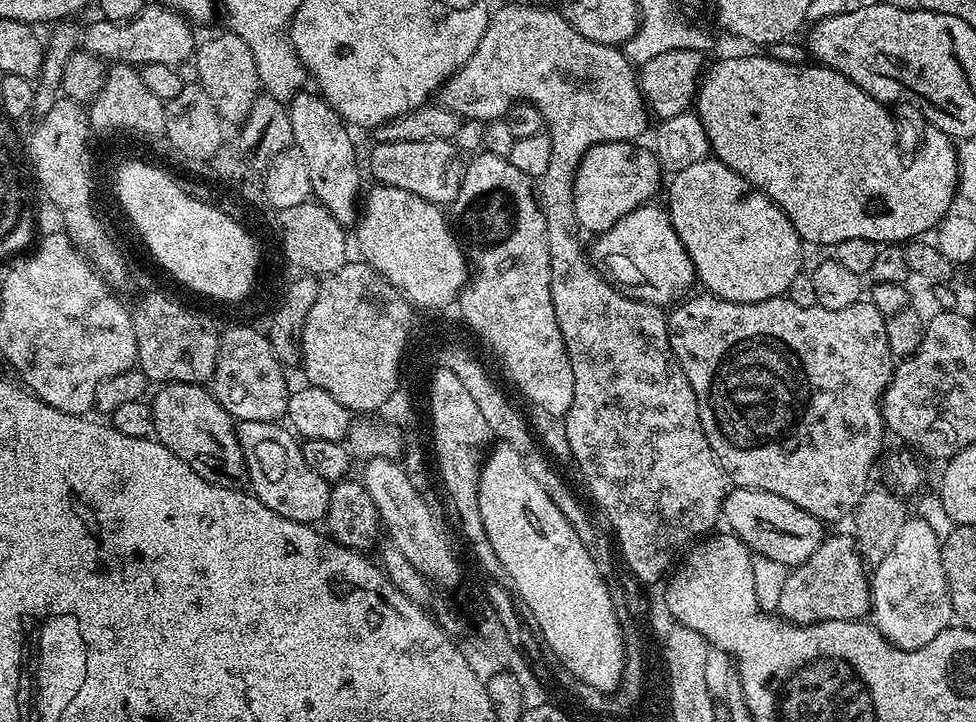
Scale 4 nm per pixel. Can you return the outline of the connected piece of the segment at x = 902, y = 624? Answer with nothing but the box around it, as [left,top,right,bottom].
[870,518,953,652]

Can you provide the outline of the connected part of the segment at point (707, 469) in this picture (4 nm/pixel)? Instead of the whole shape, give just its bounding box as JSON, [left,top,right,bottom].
[438,4,726,585]

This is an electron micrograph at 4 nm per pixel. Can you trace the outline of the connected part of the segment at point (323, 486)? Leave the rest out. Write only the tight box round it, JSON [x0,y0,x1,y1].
[236,420,332,525]

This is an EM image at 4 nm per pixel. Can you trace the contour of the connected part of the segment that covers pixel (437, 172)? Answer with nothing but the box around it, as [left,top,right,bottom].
[372,140,465,205]

